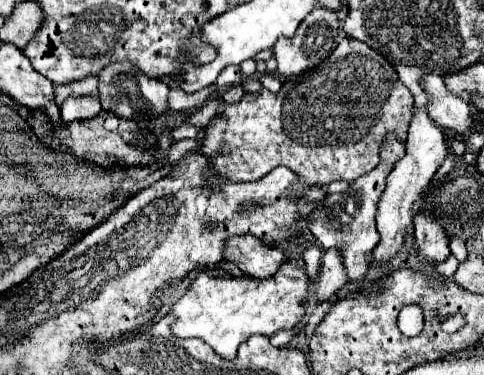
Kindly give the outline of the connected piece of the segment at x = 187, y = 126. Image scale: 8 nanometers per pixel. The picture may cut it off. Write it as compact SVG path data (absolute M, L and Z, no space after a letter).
M184 122L180 128L174 130L174 140L182 140L182 138L196 138L200 132L200 126L192 126L190 122Z

